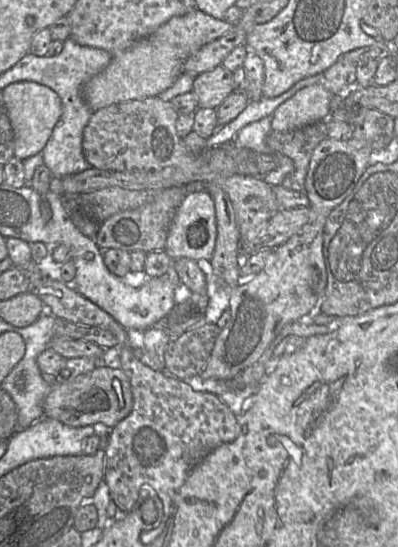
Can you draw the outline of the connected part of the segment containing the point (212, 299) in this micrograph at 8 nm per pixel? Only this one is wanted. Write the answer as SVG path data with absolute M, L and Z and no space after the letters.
M202 259L196 262L206 279L205 287L208 296L208 304L205 323L215 324L220 316L226 310L229 310L230 289L213 273L211 264L208 260Z

